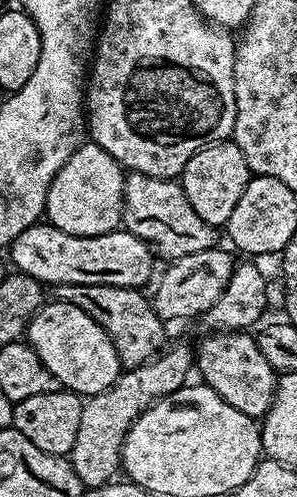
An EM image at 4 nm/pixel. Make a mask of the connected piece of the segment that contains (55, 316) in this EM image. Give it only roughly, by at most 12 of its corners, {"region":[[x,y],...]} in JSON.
{"region":[[67,301],[24,337],[59,386],[83,398],[123,372],[112,339]]}

